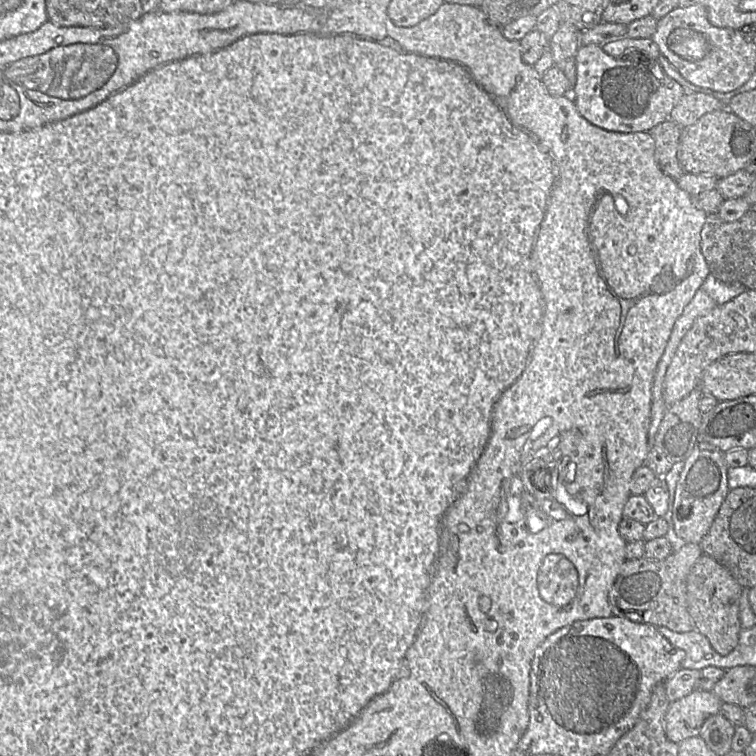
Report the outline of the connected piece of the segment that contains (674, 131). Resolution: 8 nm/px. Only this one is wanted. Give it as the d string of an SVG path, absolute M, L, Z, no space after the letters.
M666 120L647 131L655 141L655 156L660 169L674 180L687 173L677 158L682 128Z

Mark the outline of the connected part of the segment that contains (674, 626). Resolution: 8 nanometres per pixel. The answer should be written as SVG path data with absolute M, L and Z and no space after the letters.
M687 543L664 560L626 560L608 594L612 614L633 622L664 626L678 633L695 630L687 609L687 578L703 554L700 544Z

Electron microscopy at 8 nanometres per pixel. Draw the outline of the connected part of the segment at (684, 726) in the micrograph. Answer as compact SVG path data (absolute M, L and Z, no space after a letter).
M694 690L672 702L664 720L666 737L679 744L687 738L699 736L706 719L720 713L722 703L712 691L703 690Z

